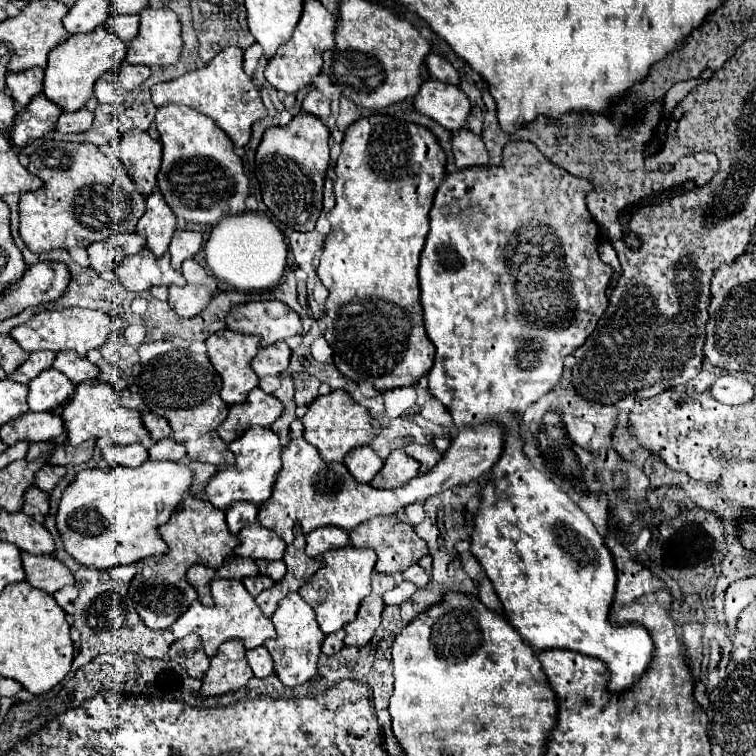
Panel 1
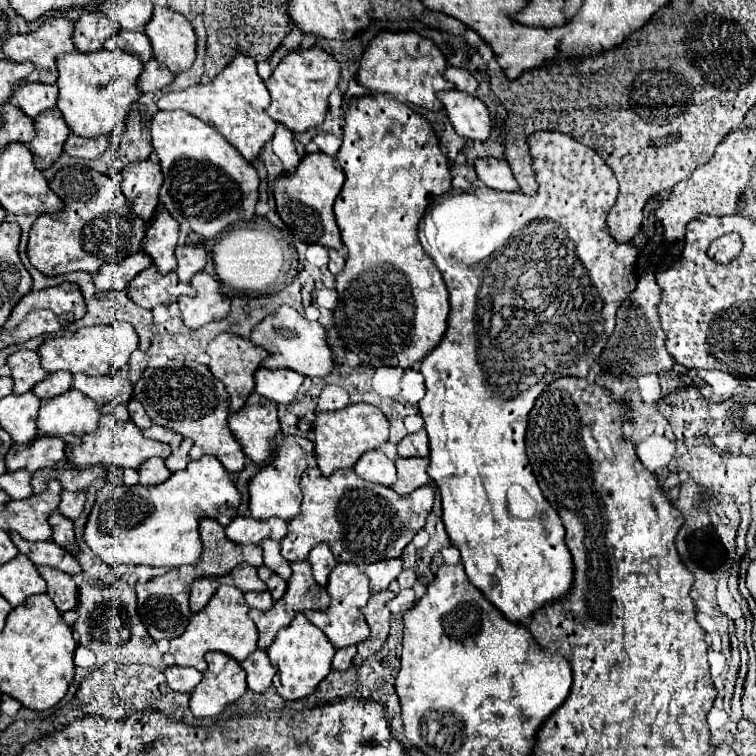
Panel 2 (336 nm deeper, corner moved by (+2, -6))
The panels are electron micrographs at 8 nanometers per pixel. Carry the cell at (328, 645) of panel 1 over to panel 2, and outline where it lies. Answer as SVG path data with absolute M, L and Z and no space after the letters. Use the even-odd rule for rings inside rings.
M355 645L345 647L345 649L339 649L339 651L335 653L335 657L333 657L333 669L337 669L337 671L345 671L345 669L351 665L351 659L353 659L355 653L357 653Z

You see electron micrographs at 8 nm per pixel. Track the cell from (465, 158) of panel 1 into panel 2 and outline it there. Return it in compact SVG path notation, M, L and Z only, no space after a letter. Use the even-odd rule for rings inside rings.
M495 157L477 159L475 173L477 173L477 179L491 189L519 191L519 185L513 179L513 173L511 173L509 165L505 163L505 159L495 159Z

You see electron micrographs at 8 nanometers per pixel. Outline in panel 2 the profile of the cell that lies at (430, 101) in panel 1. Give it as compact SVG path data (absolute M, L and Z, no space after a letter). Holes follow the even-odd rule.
M451 89L437 93L437 99L443 103L457 135L473 141L485 141L489 137L491 117L477 97Z

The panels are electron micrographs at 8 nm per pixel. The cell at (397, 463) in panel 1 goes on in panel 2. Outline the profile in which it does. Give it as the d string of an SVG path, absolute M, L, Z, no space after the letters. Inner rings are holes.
M413 457L413 459L397 459L397 483L391 485L391 489L399 495L407 495L411 491L415 491L421 485L429 483L429 475L427 475L427 457Z

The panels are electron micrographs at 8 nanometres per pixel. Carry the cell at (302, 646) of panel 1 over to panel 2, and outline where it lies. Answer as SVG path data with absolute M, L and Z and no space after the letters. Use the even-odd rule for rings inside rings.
M297 613L291 625L277 633L267 653L269 653L271 665L275 667L273 685L277 693L283 699L299 699L299 697L311 695L317 689L319 681L327 677L327 673L331 671L331 659L335 655L335 647L327 641L321 629L317 629L309 619L305 619L303 613Z

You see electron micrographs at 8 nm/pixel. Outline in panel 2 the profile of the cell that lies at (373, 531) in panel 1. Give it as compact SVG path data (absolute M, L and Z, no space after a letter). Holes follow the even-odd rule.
M385 559L385 561L377 561L365 567L367 577L371 579L371 591L383 591L389 587L391 581L395 581L399 577L403 569L403 559Z

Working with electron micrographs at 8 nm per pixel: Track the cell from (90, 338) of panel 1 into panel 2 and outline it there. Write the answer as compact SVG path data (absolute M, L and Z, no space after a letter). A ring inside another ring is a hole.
M113 323L113 325L95 325L95 327L81 327L71 337L53 337L47 339L39 349L41 367L47 373L53 371L69 371L69 373L85 373L85 375L107 375L111 369L121 369L127 365L129 355L137 349L137 333L129 323Z

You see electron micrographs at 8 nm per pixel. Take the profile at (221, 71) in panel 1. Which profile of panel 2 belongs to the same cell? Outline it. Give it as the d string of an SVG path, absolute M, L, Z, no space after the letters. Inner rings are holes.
M237 55L213 81L207 85L193 85L183 91L167 93L159 99L159 109L183 109L201 121L213 125L237 151L247 159L253 161L263 145L273 137L277 123L267 115L269 105L269 89L265 87L263 79L257 75L257 63L253 57Z

